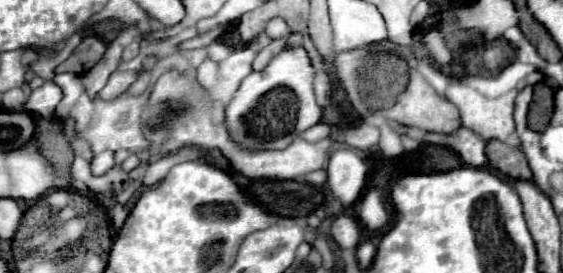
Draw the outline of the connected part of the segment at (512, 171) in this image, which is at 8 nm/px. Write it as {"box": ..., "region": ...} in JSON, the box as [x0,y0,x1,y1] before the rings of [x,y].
{"box":[488,142,532,180],"region":[[[490,142],[488,146],[488,156],[490,156],[490,166],[500,170],[502,174],[510,178],[522,178],[522,180],[532,180],[532,170],[528,166],[528,160],[522,150],[504,144],[504,142]]]}

